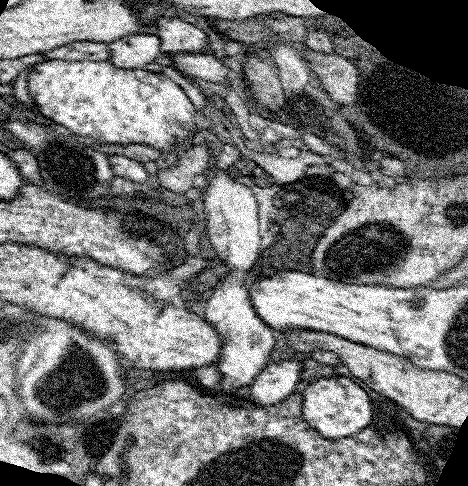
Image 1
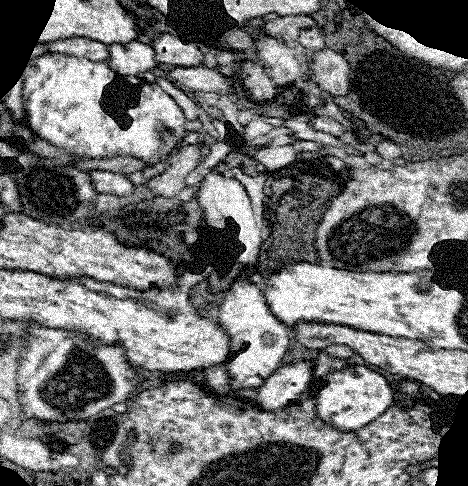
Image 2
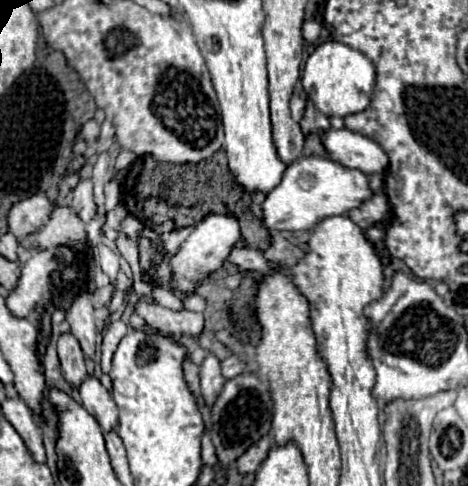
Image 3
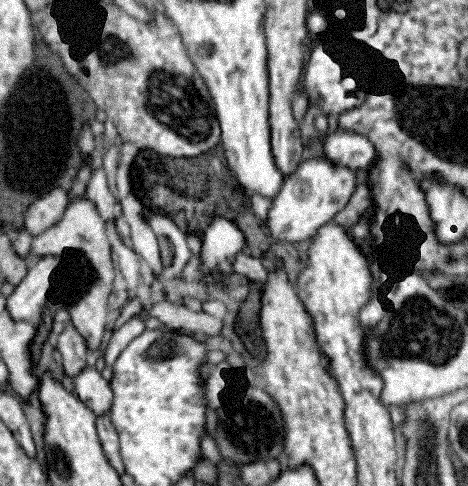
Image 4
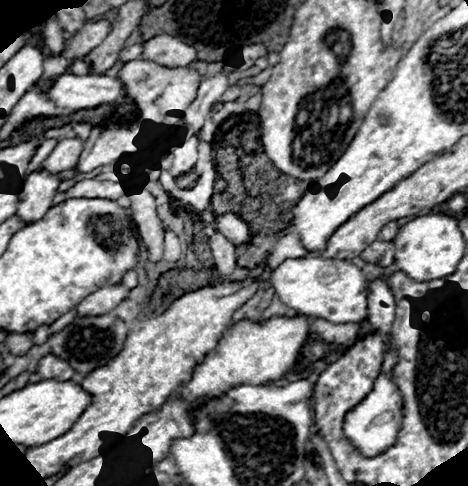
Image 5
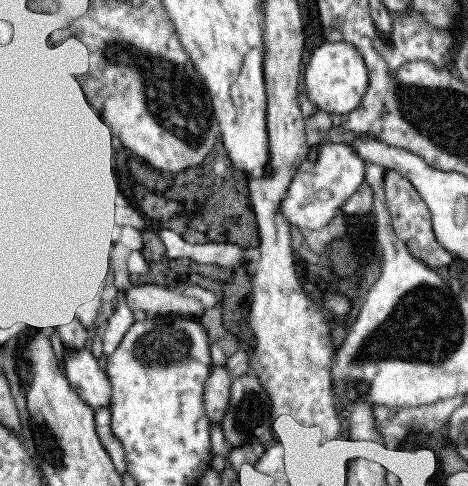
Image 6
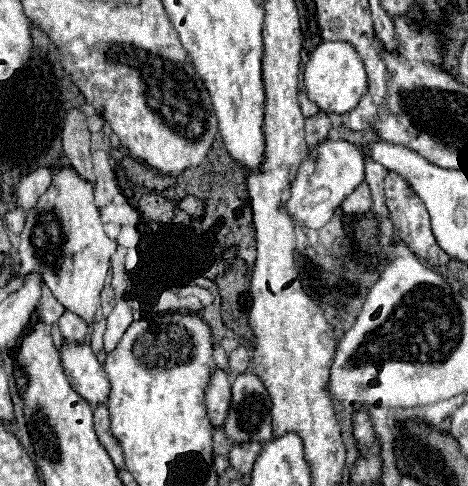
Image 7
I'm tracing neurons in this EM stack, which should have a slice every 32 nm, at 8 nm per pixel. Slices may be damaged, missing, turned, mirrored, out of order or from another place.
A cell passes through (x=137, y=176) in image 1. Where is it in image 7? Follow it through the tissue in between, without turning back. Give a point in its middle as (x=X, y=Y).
(x=218, y=395)

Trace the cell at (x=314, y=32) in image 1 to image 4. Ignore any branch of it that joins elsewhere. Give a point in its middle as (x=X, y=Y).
(x=23, y=246)

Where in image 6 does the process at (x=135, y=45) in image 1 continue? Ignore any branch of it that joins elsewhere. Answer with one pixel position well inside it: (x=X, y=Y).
(x=83, y=371)

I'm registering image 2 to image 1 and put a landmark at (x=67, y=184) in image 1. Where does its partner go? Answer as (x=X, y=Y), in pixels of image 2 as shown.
(x=47, y=209)

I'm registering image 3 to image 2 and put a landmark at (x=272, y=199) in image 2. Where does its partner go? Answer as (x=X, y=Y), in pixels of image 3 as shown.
(x=175, y=217)

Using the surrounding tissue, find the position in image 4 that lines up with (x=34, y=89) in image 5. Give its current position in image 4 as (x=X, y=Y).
(x=0, y=335)

